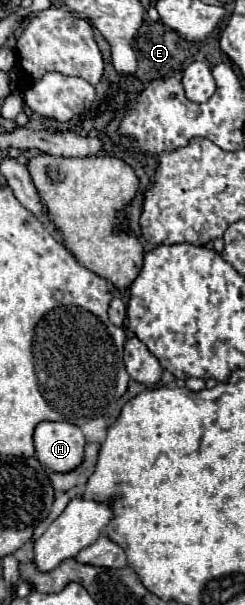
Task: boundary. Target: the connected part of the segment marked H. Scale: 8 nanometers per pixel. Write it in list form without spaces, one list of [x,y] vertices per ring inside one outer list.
[[[40,422],[34,432],[36,458],[54,472],[70,472],[84,460],[84,434],[68,422]]]

